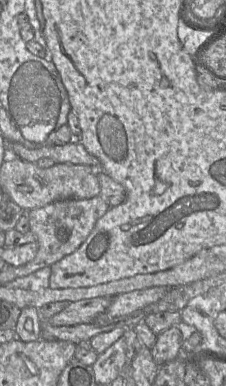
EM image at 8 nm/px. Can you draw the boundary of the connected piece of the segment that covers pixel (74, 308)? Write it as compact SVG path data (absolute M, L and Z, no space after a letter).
M97 297L71 302L69 305L52 316L49 323L54 326L73 326L89 324L101 313L106 313L113 297Z

